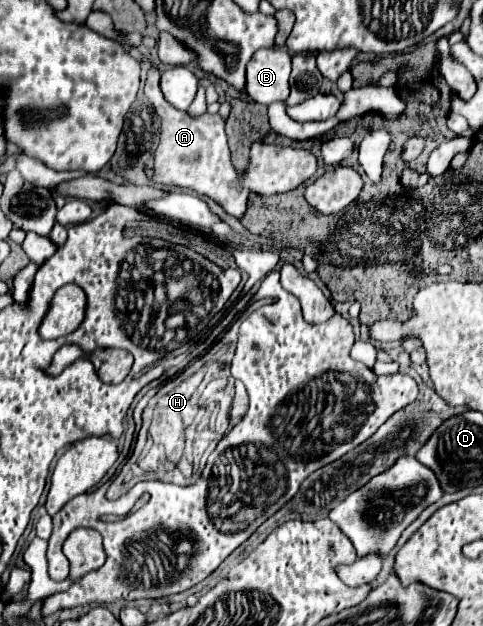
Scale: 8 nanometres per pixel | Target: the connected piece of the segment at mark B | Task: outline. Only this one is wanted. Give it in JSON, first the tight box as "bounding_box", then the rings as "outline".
{"bounding_box":[246,49,290,105],"outline":[[[258,49],[246,65],[246,91],[252,101],[270,105],[288,97],[290,55],[286,49]]]}

